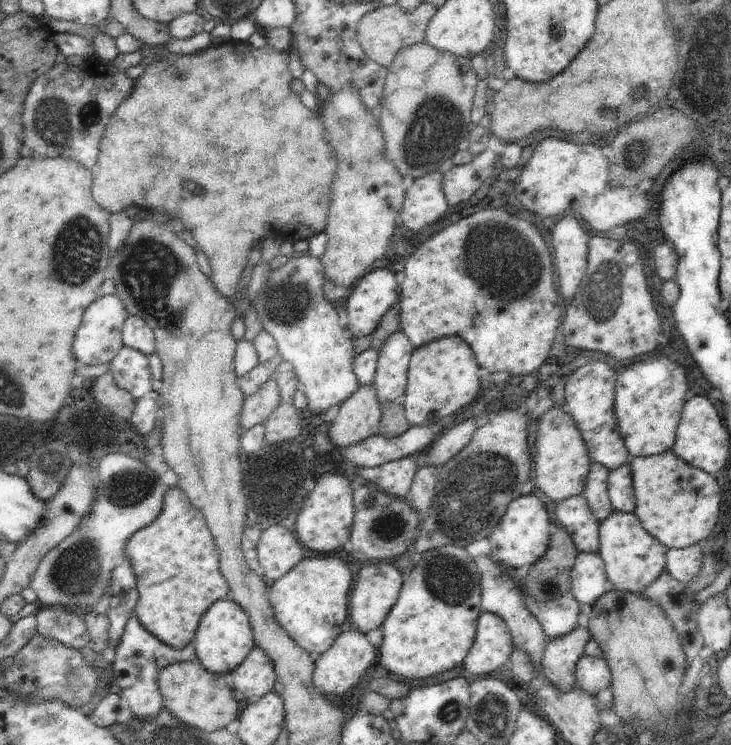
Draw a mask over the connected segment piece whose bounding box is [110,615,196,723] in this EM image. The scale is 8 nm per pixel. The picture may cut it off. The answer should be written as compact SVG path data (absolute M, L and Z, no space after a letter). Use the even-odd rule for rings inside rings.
M131 616L126 624L120 644L113 651L110 662L114 676L113 683L120 687L123 705L130 709L133 720L138 723L156 721L163 710L160 688L156 684L160 670L174 662L189 662L196 658L195 644L190 642L184 649L172 648L146 631L136 616Z

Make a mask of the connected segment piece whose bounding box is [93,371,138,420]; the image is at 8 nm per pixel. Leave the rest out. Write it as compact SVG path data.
M109 371L93 380L93 387L96 390L96 400L112 414L126 420L132 417L138 400L124 388L119 388Z

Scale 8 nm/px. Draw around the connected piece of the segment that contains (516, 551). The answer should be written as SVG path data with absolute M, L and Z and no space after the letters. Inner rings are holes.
M533 492L528 496L521 495L510 502L506 513L489 537L490 546L492 546L489 557L494 563L502 562L516 569L527 564L532 567L542 556L546 555L554 527L549 522L550 516L548 516L547 508L541 501Z

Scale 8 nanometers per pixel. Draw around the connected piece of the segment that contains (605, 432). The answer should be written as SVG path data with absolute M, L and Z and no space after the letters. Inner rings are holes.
M592 361L578 368L566 383L566 402L561 406L564 412L574 418L591 461L602 464L609 471L626 464L631 456L620 435L615 416L615 385L618 373L606 362Z

